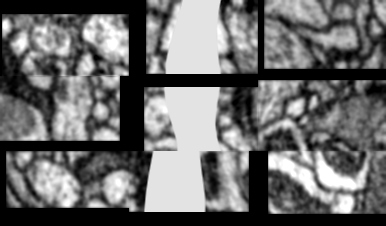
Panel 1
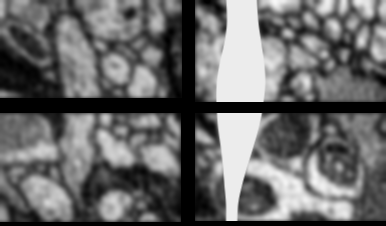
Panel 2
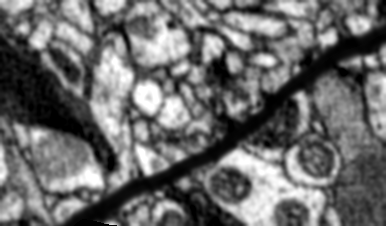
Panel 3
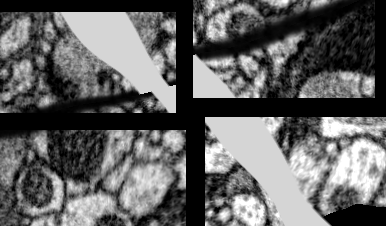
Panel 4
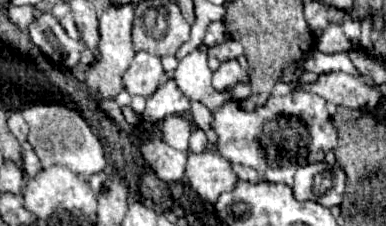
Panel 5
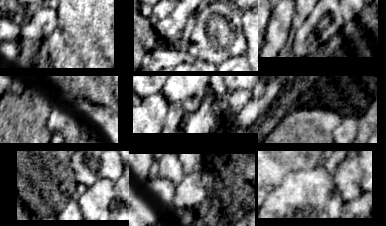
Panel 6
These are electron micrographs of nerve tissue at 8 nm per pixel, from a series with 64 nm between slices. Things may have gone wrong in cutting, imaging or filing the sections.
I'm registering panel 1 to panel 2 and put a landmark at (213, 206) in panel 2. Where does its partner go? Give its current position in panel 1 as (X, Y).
(244, 201)

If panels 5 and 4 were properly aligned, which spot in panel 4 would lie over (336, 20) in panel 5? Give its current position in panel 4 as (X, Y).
(20, 59)

